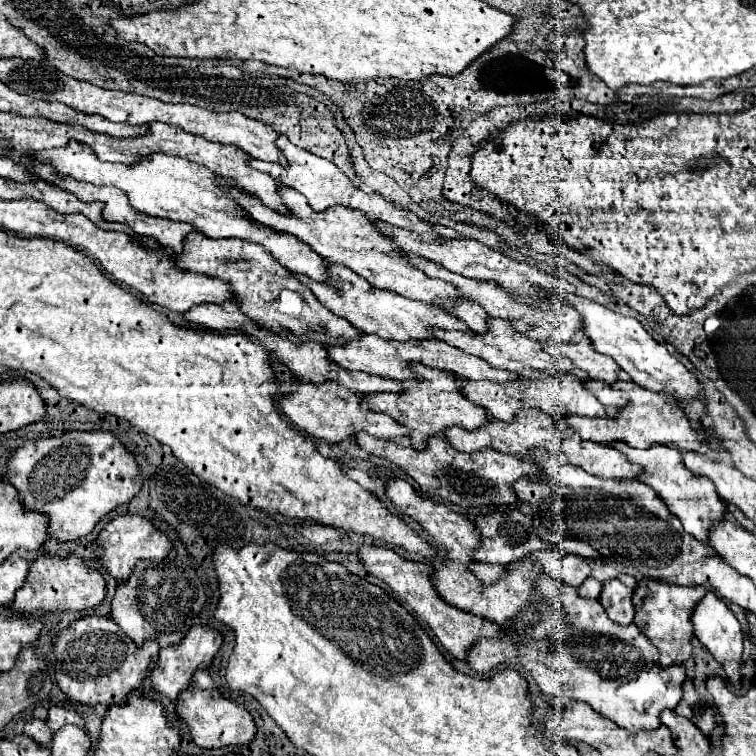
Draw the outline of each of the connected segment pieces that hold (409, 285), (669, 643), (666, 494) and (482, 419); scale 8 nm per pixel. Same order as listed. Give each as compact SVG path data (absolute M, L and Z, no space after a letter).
M280 187L280 197L290 207L290 215L280 215L280 213L272 211L256 197L246 197L238 191L230 191L230 195L236 201L240 201L242 207L246 207L246 211L252 215L252 219L266 223L268 227L276 227L278 231L288 231L288 233L296 235L300 241L308 243L312 247L312 251L316 251L328 263L346 265L348 269L352 269L356 275L364 277L376 289L394 291L394 293L414 299L414 301L440 305L442 309L452 309L452 307L456 307L456 299L462 299L462 293L456 289L456 285L444 283L440 279L432 279L426 273L422 273L420 269L416 269L406 259L406 253L392 241L392 237L384 235L376 227L376 219L370 219L364 211L336 205L336 207L326 209L324 213L316 213L308 205L308 201L302 193L288 189L288 187Z
M638 581L632 601L636 607L634 625L640 627L648 641L658 647L662 667L682 665L692 657L692 641L696 639L692 627L692 613L700 599L706 597L704 593L708 593L704 587L680 587L660 581Z
M616 443L614 445L620 453L628 455L628 459L632 463L638 463L644 467L644 473L640 475L638 481L650 485L660 497L662 501L668 505L668 509L672 511L672 515L676 515L682 525L684 525L684 531L690 533L692 537L696 537L700 543L704 545L710 545L710 529L724 521L726 517L726 505L724 501L718 497L716 493L716 487L710 479L706 479L704 475L694 475L692 471L686 469L684 461L682 461L682 455L680 451L676 451L674 447L664 447L664 445L656 445L656 447L650 447L646 451L640 451L640 449L632 449L624 443Z
M416 367L420 381L408 381L408 391L404 395L392 395L392 393L380 393L380 395L364 395L364 403L372 405L374 411L384 411L386 415L392 415L398 423L404 423L412 431L410 445L414 449L426 449L426 443L430 437L438 437L446 429L458 425L466 431L476 431L488 423L488 413L484 407L472 403L464 397L462 385L452 373L432 369L432 367Z

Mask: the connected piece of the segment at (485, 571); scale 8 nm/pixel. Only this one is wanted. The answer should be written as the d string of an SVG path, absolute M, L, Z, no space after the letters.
M472 561L470 569L484 583L494 583L504 573L504 567L500 567L500 565L488 565L488 563L480 563L480 561Z

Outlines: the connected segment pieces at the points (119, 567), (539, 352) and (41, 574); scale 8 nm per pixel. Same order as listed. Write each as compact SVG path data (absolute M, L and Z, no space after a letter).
M122 515L122 517L112 519L106 527L112 527L112 537L120 537L120 539L114 545L108 545L110 543L108 541L110 539L110 533L108 531L102 531L100 533L98 539L100 541L106 541L104 543L104 555L100 557L100 561L104 563L104 567L108 569L108 573L112 573L112 577L116 577L120 581L124 581L124 579L130 577L130 573L132 573L132 569L136 567L138 561L142 561L142 559L156 559L156 561L160 561L172 549L170 539L162 531L158 531L152 525L152 521L144 519L142 515Z
M488 319L488 327L490 327L490 331L486 335L480 335L480 333L464 335L464 333L458 333L458 331L436 331L436 337L440 341L446 341L452 347L462 349L464 353L470 353L470 355L476 355L476 357L484 359L486 363L490 363L496 369L520 371L526 379L544 379L546 381L546 379L552 379L554 375L560 375L560 373L574 373L584 381L590 379L588 373L580 371L568 357L550 355L542 349L542 345L538 341L532 341L526 335L518 333L510 321L506 321L506 319Z
M40 555L32 565L24 587L16 593L12 609L18 613L36 613L36 611L80 611L96 607L106 595L106 581L102 573L86 565L80 557L58 557L58 555Z

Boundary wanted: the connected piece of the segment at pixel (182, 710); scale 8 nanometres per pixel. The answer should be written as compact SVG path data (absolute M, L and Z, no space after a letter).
M190 685L186 691L180 693L176 701L176 713L184 723L188 723L194 743L202 749L246 745L256 737L256 723L252 715L246 711L246 707L224 699L218 689L198 689Z

